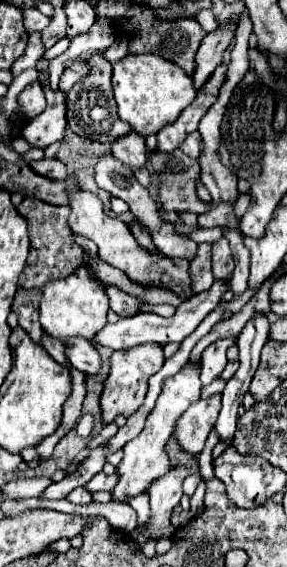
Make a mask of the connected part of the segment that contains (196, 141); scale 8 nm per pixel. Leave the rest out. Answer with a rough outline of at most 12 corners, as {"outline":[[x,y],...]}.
{"outline":[[190,133],[180,145],[186,155],[198,159],[200,133]]}

